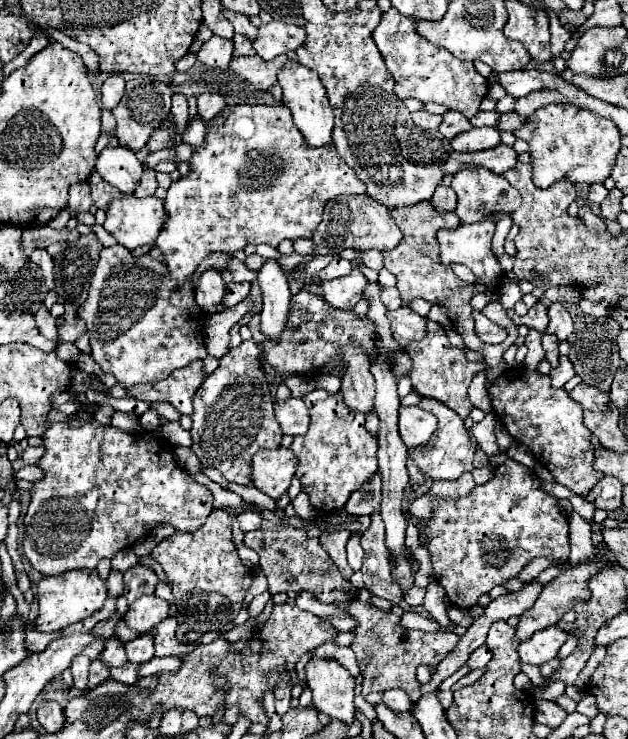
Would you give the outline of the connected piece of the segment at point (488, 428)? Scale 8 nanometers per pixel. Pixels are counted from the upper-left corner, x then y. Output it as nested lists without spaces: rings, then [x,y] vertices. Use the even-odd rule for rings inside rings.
[[[485,413],[485,419],[481,423],[475,423],[473,429],[471,429],[471,435],[477,439],[479,447],[487,453],[487,455],[493,455],[499,451],[499,445],[495,441],[495,433],[493,433],[493,427],[495,427],[495,413]]]

